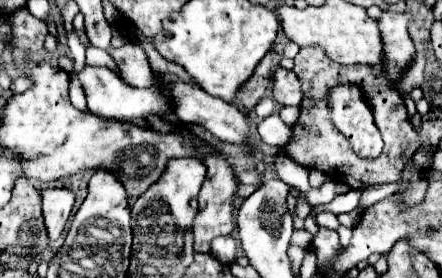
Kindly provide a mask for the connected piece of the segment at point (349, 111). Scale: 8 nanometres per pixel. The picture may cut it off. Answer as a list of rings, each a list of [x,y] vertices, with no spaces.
[[[343,84],[329,94],[331,120],[337,130],[351,142],[359,156],[379,156],[383,150],[381,134],[373,122],[371,108],[355,84]]]

